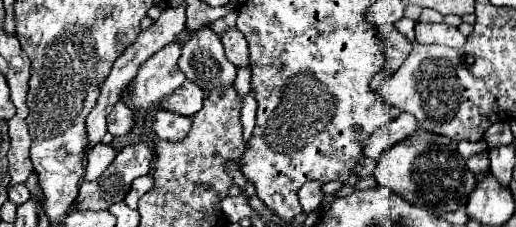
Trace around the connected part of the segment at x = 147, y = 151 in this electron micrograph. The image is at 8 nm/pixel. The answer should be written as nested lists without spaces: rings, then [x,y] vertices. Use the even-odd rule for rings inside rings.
[[[136,143],[136,145],[130,145],[130,147],[124,147],[98,179],[82,181],[80,193],[74,201],[74,207],[76,209],[88,209],[88,211],[100,211],[100,209],[108,209],[110,205],[118,203],[118,201],[124,201],[126,193],[130,191],[132,181],[140,175],[150,173],[152,159],[154,159],[154,145],[152,143]]]

